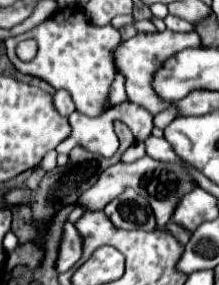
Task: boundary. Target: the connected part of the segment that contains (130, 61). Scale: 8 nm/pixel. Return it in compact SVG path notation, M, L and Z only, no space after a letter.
M161 31L161 33L137 33L133 39L121 41L115 47L113 53L113 63L117 73L121 73L125 77L125 93L129 99L133 99L135 103L143 105L145 109L149 109L153 115L157 115L159 111L163 111L165 107L169 107L169 103L161 103L161 99L157 99L157 95L153 95L153 89L149 87L149 79L153 79L153 71L157 71L157 65L161 65L165 59L169 59L169 55L187 49L187 47L199 47L201 39L199 35L193 33L175 33L175 31Z

